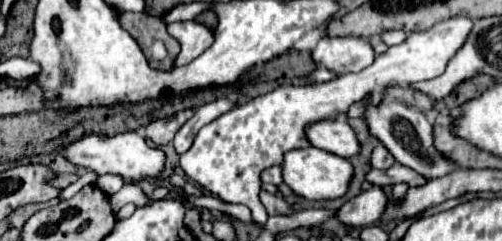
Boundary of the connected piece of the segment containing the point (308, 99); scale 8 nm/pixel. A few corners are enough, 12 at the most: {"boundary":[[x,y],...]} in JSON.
{"boundary":[[466,16],[412,32],[358,74],[282,84],[196,134],[180,166],[268,214],[260,174],[388,84],[440,76]]}

